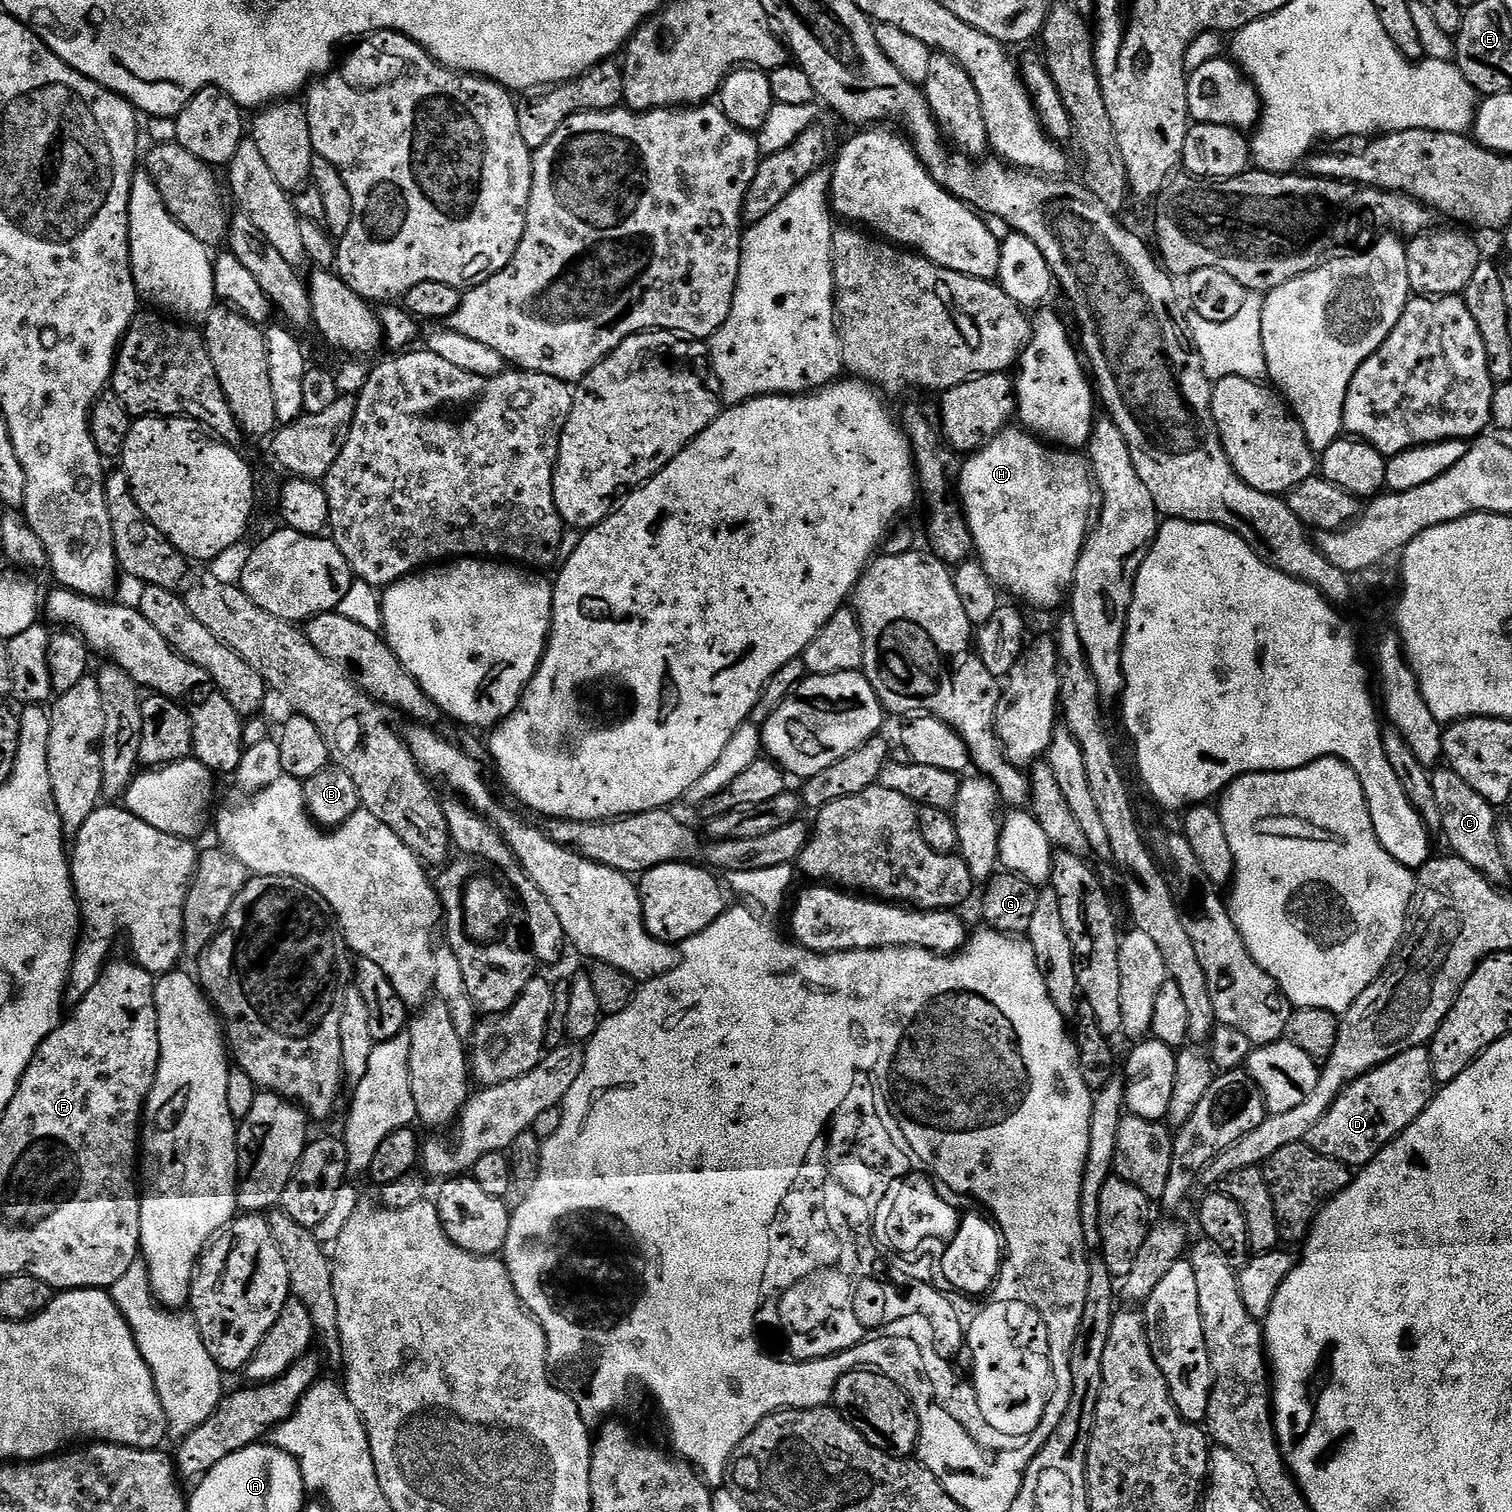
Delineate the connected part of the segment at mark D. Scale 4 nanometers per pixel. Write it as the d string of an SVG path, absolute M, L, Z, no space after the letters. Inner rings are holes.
M1428 1048L1406 1050L1406 1054L1390 1058L1390 1062L1370 1070L1344 1087L1330 1110L1322 1114L1318 1126L1310 1130L1306 1143L1318 1154L1359 1170L1428 1109L1433 1095L1434 1081Z

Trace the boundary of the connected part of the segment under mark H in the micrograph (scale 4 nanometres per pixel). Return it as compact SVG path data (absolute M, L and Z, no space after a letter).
M1009 426L981 444L961 463L958 491L964 516L968 519L970 526L975 555L978 557L980 565L986 570L988 577L996 583L997 589L1003 590L1005 593L1008 591L1010 595L1017 596L1018 599L1025 600L1026 603L1033 604L1036 608L1052 608L1063 596L1065 599L1066 593L1071 589L1078 558L1084 549L1084 541L1088 539L1090 521L1094 516L1094 477L1089 461L1079 451L1061 450L1055 446L1049 446L1023 427Z

